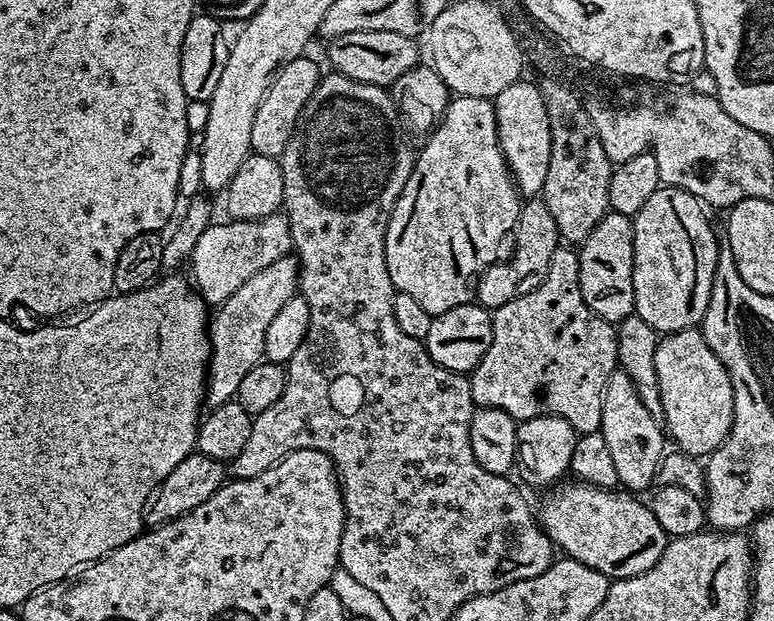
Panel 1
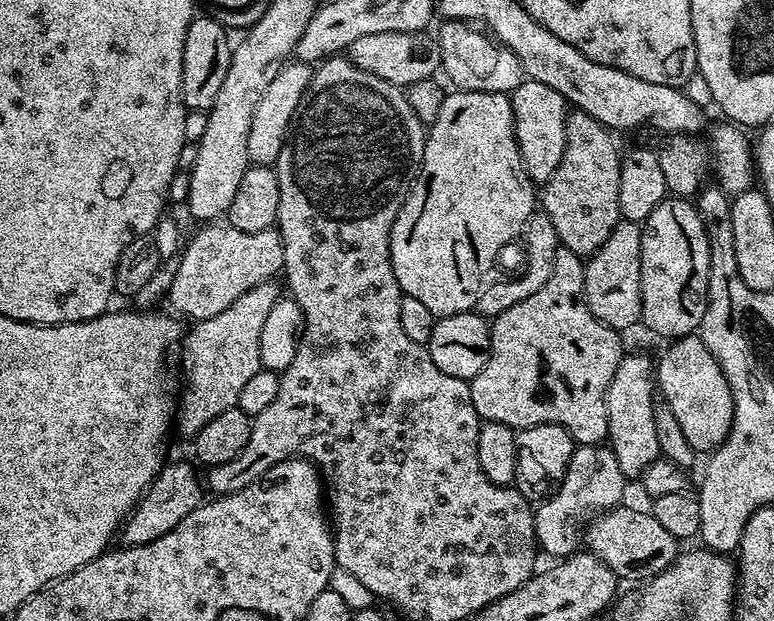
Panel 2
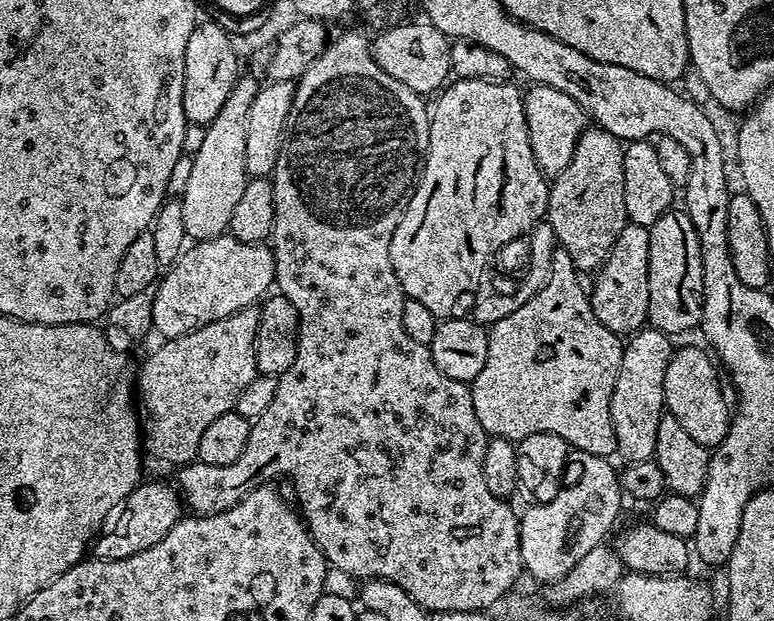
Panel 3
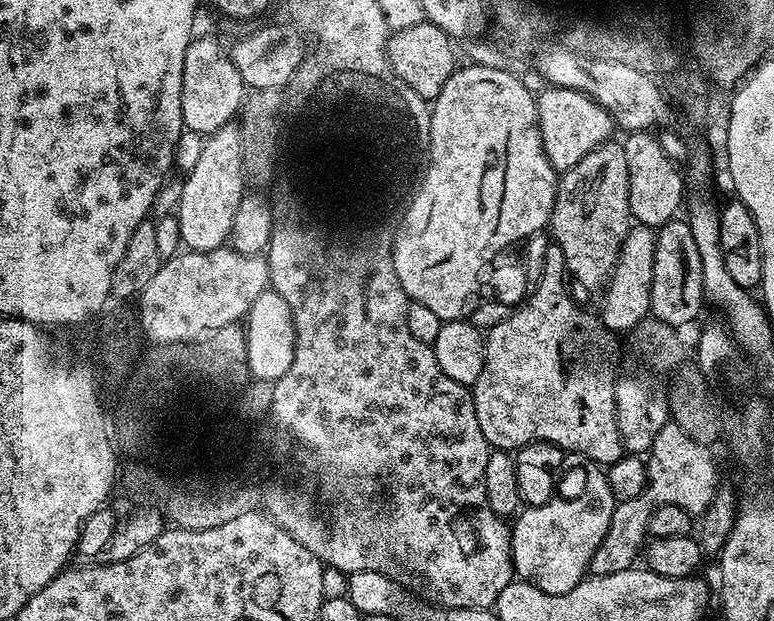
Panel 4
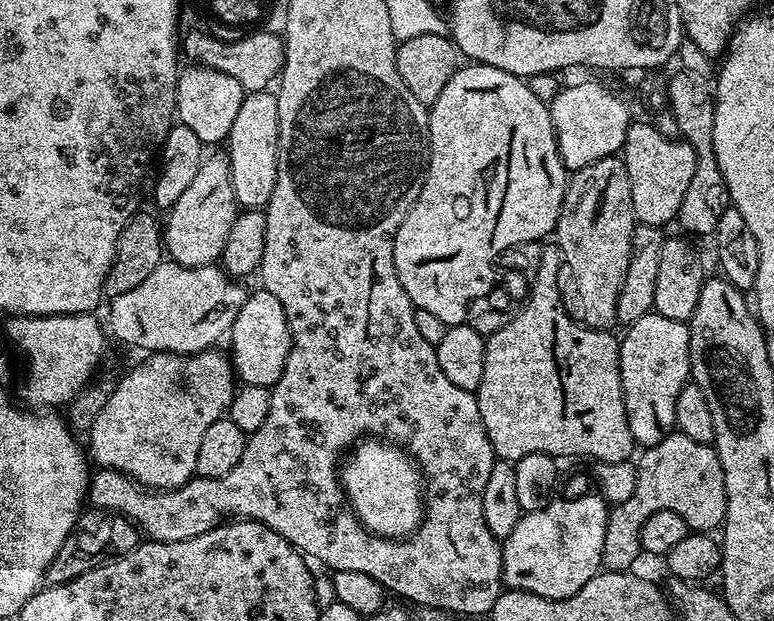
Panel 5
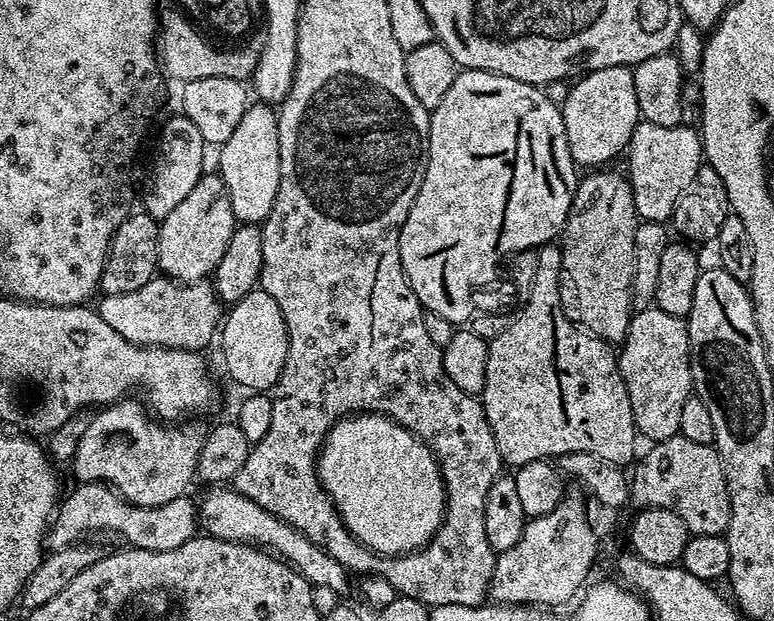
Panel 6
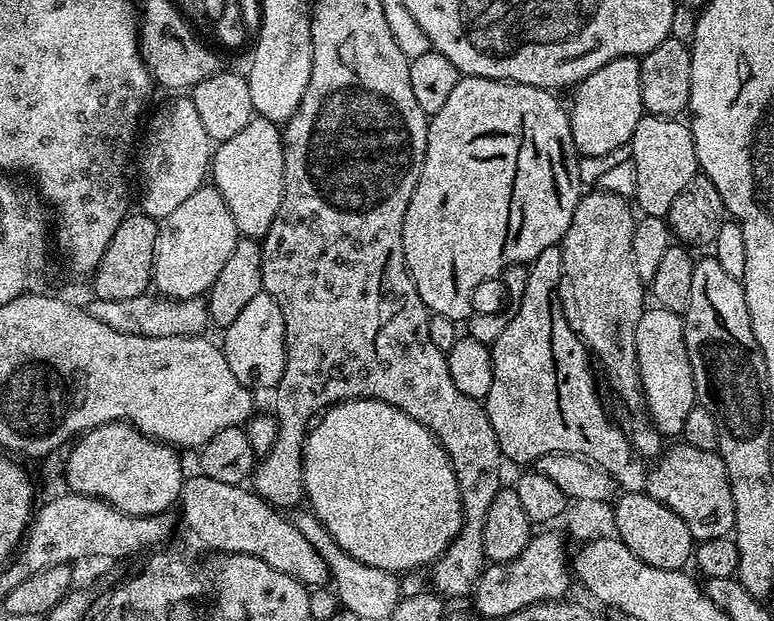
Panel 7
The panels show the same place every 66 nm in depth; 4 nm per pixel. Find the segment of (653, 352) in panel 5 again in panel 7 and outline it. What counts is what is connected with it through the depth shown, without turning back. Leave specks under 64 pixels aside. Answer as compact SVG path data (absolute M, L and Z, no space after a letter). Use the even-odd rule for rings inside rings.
M659 306L645 307L642 318L638 318L636 353L647 419L658 429L661 437L679 437L686 426L687 415L698 404L690 354L686 350L683 315Z

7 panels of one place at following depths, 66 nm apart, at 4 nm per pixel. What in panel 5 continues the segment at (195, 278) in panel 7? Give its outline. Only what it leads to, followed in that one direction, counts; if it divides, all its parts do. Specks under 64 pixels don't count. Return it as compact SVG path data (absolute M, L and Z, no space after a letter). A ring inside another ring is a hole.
M227 155L211 156L201 163L198 174L194 174L194 179L182 193L182 198L174 202L167 213L168 224L166 220L162 228L167 255L175 263L187 268L216 264L223 257L226 238L230 234L230 226L234 226L238 211L234 186L230 182L232 171Z

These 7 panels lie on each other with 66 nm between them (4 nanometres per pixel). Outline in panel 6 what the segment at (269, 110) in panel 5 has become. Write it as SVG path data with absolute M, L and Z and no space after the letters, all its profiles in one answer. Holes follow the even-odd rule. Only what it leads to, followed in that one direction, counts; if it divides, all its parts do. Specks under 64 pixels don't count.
M249 103L246 114L242 114L242 122L238 122L234 134L230 134L230 138L226 138L226 142L219 145L218 175L226 182L230 206L240 224L263 225L264 219L274 206L274 198L278 198L280 155L277 115L277 109L271 104Z

